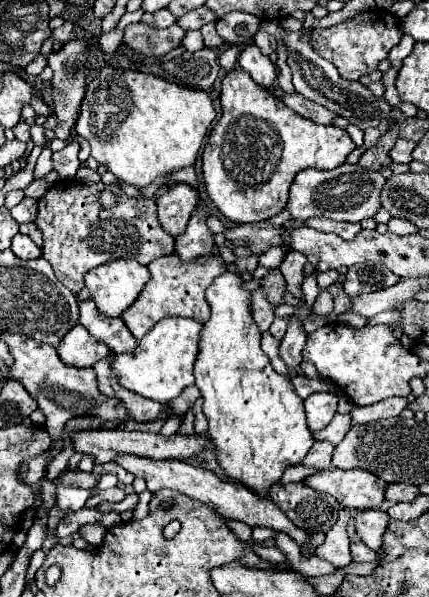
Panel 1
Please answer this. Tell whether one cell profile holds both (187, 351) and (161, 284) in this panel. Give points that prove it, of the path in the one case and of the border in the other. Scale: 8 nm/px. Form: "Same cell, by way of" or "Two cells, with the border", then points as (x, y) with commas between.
Two cells, with the border (139, 341), (160, 320), (167, 317), (183, 316), (194, 318), (194, 320), (203, 325)

